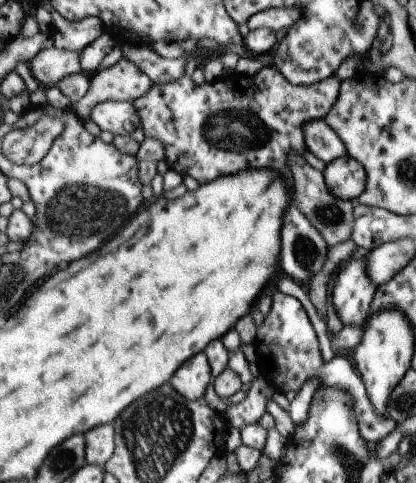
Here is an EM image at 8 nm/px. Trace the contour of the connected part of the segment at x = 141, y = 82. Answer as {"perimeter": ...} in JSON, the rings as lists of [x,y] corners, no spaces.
{"perimeter":[[[121,58],[109,68],[90,76],[86,94],[72,104],[73,113],[83,121],[90,120],[90,110],[104,100],[131,102],[146,94],[153,83],[132,62]]]}

